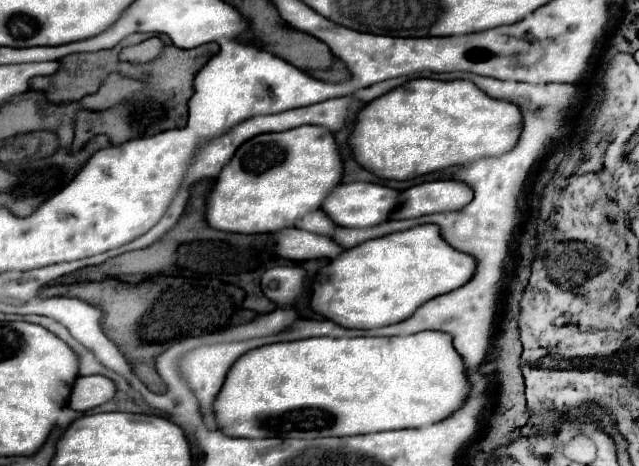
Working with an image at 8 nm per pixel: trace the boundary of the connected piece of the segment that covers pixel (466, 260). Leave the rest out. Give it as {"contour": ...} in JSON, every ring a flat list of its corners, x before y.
{"contour":[[417,225,407,231,391,233,385,237,369,239,357,247,345,249,337,259,331,259,323,269,319,269,313,285,311,285,311,309,325,319,347,327,347,329,375,329,385,327,391,323,399,323,411,313,415,313,417,307,427,303,427,299,433,299,435,295,443,295,447,291,453,291,455,287,461,287,471,277,471,271,475,271,475,259,469,255,463,255,461,251,455,251,451,245,443,243,443,237,439,235,439,227,435,225]]}

